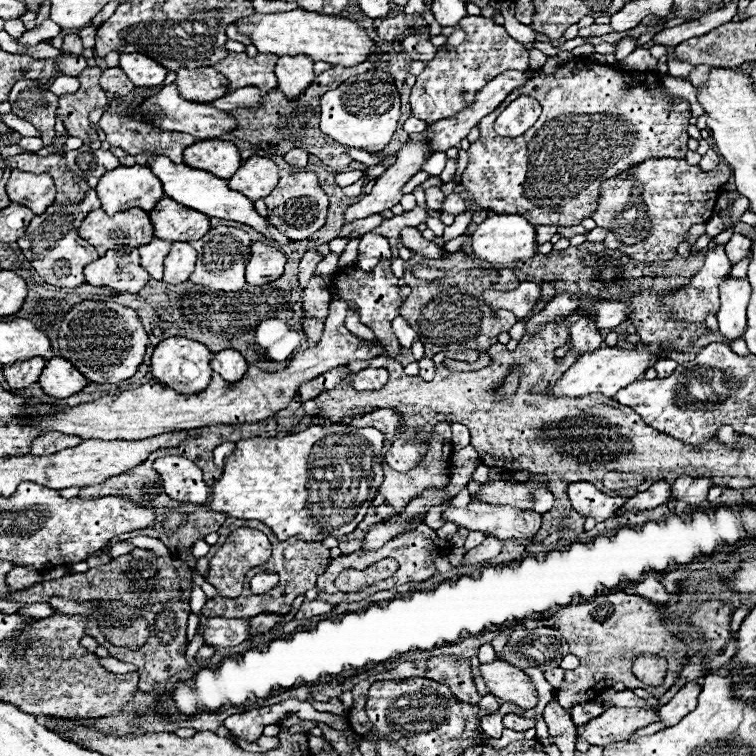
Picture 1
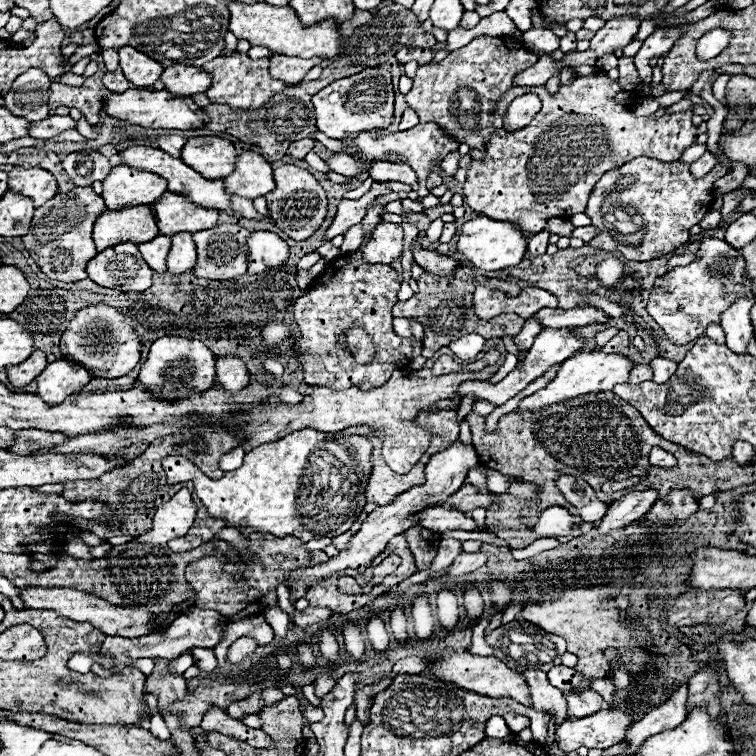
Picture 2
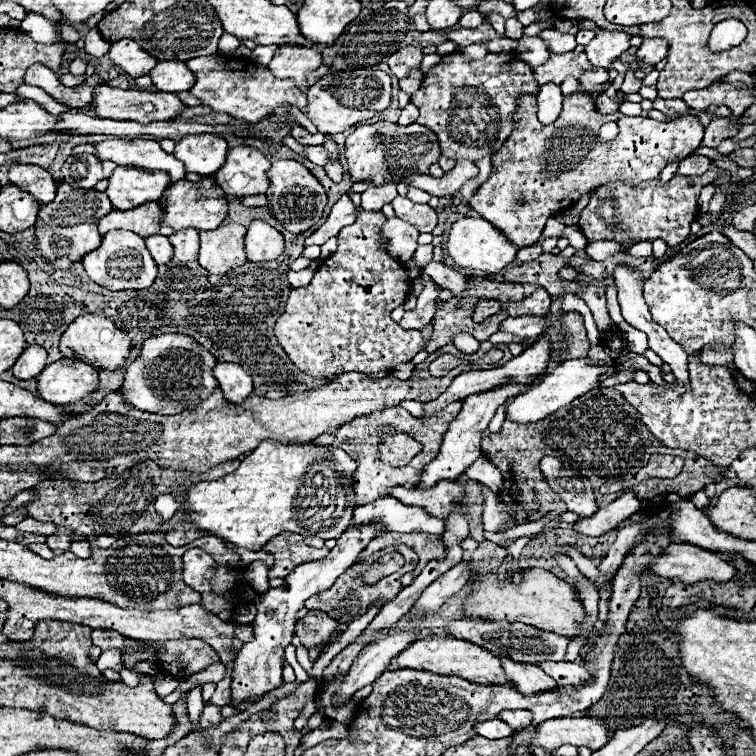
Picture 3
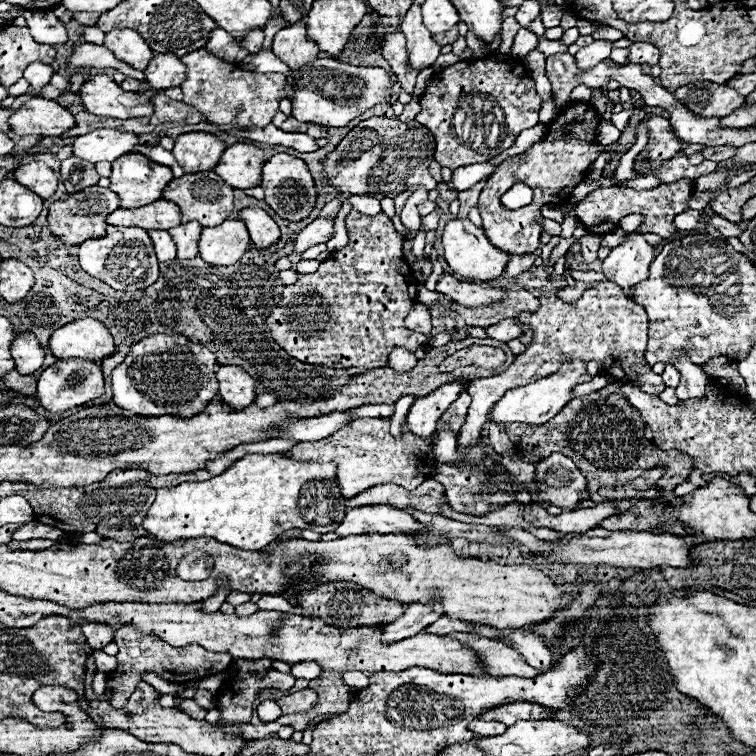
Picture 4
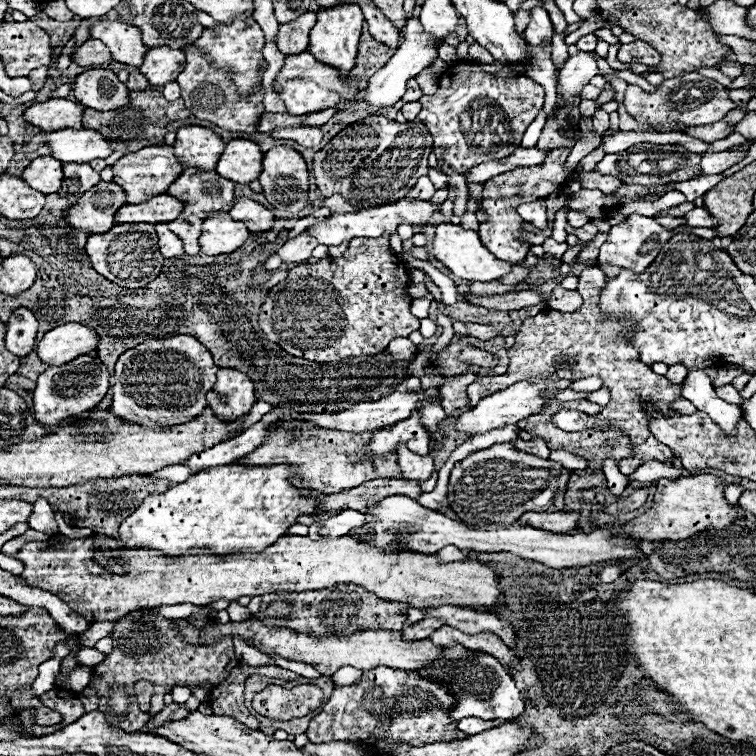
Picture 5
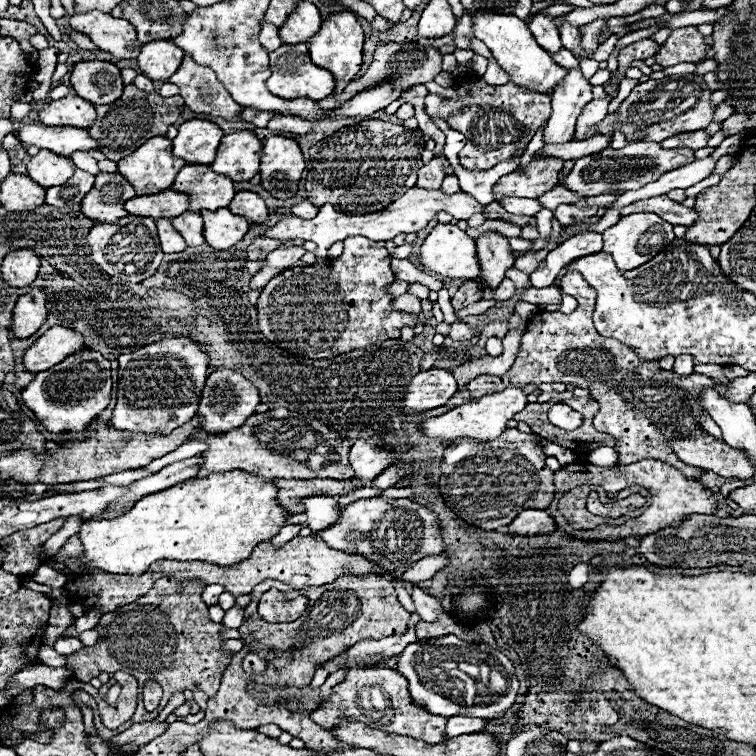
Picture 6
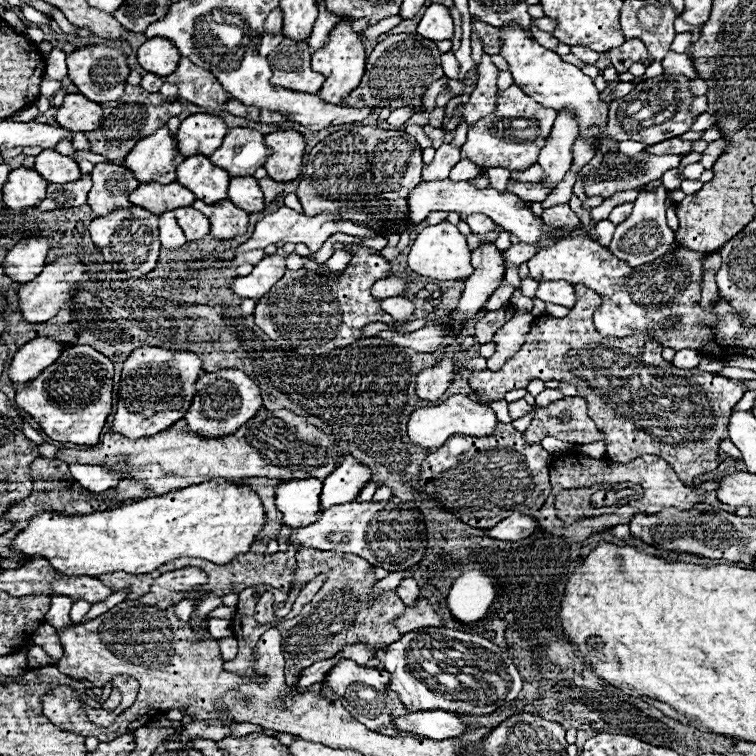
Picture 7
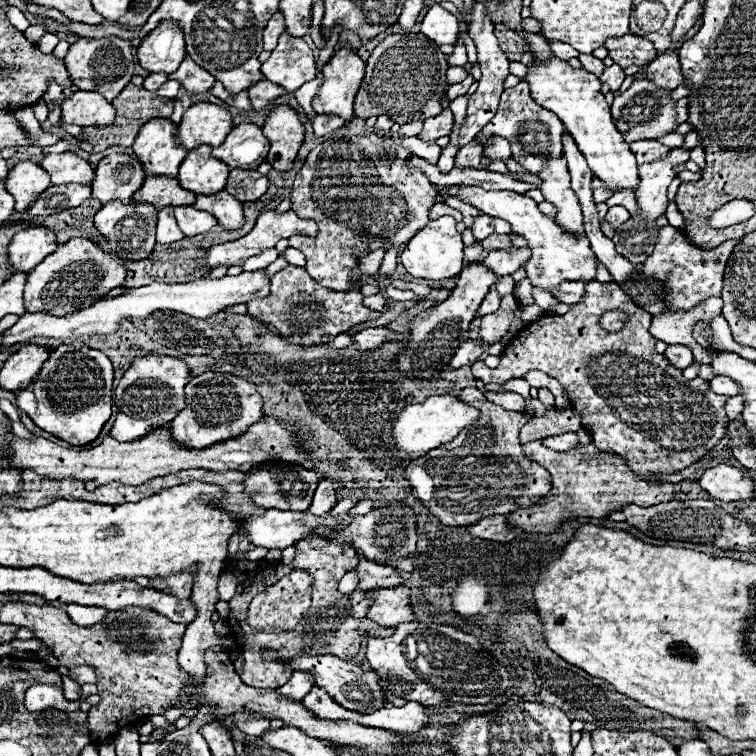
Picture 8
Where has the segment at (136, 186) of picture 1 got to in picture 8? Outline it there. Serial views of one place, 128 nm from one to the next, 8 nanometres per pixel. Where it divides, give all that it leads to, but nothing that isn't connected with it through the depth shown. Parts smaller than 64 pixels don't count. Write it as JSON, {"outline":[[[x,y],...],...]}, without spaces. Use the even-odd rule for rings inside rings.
{"outline":[[[154,118],[142,126],[132,144],[132,150],[142,162],[146,176],[168,176],[168,178],[178,176],[178,166],[182,164],[182,158],[186,158],[186,150],[180,146],[176,132],[178,132],[176,124],[170,122],[168,118]]]}

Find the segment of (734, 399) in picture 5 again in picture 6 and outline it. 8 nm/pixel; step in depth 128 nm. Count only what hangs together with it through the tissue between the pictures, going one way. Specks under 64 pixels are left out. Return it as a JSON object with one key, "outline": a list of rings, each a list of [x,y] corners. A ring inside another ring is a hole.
{"outline":[[[696,364],[696,368],[694,368],[694,374],[702,374],[702,376],[708,376],[708,378],[712,378],[716,384],[728,384],[730,380],[724,376],[724,372],[722,372],[722,366],[718,366],[718,364]]]}

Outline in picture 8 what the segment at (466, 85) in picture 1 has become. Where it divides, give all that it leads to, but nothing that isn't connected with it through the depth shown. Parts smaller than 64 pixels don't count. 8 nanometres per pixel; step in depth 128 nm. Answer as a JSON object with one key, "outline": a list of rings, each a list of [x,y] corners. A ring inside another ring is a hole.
{"outline":[[[520,82],[518,86],[502,92],[502,100],[500,100],[500,108],[496,116],[478,132],[476,140],[484,148],[488,148],[492,144],[490,142],[492,136],[506,138],[512,148],[512,158],[518,164],[522,164],[528,172],[538,174],[542,166],[546,164],[546,158],[562,156],[562,134],[564,134],[562,122],[554,114],[550,114],[550,110],[542,110],[542,106],[538,106],[530,98],[530,90],[526,82]]]}

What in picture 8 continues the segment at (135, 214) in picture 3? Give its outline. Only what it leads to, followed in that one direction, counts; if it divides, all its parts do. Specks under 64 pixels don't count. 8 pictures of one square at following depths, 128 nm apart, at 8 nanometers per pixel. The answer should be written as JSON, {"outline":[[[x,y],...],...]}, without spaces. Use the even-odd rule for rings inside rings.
{"outline":[[[150,176],[144,180],[142,188],[134,192],[132,200],[146,202],[156,210],[162,210],[164,206],[192,206],[196,202],[196,194],[184,190],[176,178]]]}

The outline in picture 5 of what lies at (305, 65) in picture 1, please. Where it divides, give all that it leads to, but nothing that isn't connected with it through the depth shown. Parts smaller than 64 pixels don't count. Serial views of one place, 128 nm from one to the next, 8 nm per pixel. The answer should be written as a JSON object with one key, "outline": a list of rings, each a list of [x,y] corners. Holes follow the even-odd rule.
{"outline":[[[306,12],[288,24],[280,24],[278,34],[276,34],[276,44],[278,44],[280,52],[282,54],[300,54],[300,52],[308,50],[308,44],[310,44],[308,32],[312,30],[314,24],[316,24],[314,12]]]}

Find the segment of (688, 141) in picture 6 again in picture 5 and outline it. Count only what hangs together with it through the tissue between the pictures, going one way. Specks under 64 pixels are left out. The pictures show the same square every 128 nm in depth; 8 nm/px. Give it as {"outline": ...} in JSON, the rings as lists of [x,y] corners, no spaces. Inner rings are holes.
{"outline":[[[720,120],[720,122],[714,122],[714,124],[710,124],[710,126],[690,128],[690,130],[686,130],[686,134],[688,134],[688,136],[694,136],[694,138],[700,138],[700,140],[704,140],[704,142],[708,142],[708,144],[712,144],[712,142],[722,140],[722,138],[726,138],[728,134],[732,134],[732,132],[734,132],[734,126],[736,126],[736,124],[730,124],[730,122],[726,122],[726,120]]]}

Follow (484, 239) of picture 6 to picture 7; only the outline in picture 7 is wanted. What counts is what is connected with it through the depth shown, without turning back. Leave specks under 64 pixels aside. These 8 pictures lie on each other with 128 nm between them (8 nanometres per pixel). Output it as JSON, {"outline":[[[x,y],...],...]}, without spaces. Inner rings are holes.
{"outline":[[[494,242],[490,244],[480,244],[478,248],[472,250],[472,264],[474,264],[474,274],[466,278],[466,288],[460,296],[458,308],[452,312],[454,320],[448,322],[450,326],[460,332],[460,326],[470,320],[476,312],[482,310],[484,302],[492,296],[492,292],[500,286],[504,278],[504,256],[496,248]]]}

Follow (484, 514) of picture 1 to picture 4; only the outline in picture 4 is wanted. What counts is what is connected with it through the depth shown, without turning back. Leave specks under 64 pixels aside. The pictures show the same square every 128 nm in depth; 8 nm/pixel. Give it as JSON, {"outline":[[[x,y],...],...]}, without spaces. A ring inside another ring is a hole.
{"outline":[[[390,504],[360,506],[348,510],[344,522],[334,530],[338,536],[350,534],[402,534],[426,530],[426,524],[420,524],[412,514]]]}

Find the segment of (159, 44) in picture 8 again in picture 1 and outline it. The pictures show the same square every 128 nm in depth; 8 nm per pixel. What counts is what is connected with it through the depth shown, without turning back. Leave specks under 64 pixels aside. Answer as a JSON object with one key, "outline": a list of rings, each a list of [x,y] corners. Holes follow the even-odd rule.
{"outline":[[[182,68],[178,70],[176,84],[182,98],[202,104],[224,98],[230,92],[226,76],[214,68]]]}

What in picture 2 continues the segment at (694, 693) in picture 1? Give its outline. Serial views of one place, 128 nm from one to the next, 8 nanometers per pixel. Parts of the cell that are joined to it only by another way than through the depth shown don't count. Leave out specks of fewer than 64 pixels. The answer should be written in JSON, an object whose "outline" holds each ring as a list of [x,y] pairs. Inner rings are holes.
{"outline":[[[682,684],[664,704],[652,708],[648,714],[644,714],[642,720],[634,722],[626,734],[626,742],[630,742],[628,752],[634,752],[646,738],[660,734],[664,730],[672,730],[674,726],[684,722],[688,714],[686,702],[688,702],[688,686]]]}

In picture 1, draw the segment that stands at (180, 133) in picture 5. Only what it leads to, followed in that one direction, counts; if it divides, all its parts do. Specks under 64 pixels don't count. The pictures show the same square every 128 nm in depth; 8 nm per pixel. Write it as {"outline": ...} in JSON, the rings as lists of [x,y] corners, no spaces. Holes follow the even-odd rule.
{"outline":[[[202,140],[184,150],[184,164],[196,170],[206,170],[216,178],[230,180],[240,168],[240,154],[232,142]]]}

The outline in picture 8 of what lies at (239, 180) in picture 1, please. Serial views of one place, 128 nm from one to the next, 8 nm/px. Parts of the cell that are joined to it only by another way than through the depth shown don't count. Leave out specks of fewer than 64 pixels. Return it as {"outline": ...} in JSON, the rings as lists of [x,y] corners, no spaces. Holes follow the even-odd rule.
{"outline":[[[238,124],[226,136],[224,144],[212,148],[214,158],[226,162],[230,168],[248,168],[256,170],[268,154],[270,144],[266,142],[262,130],[256,124]]]}

